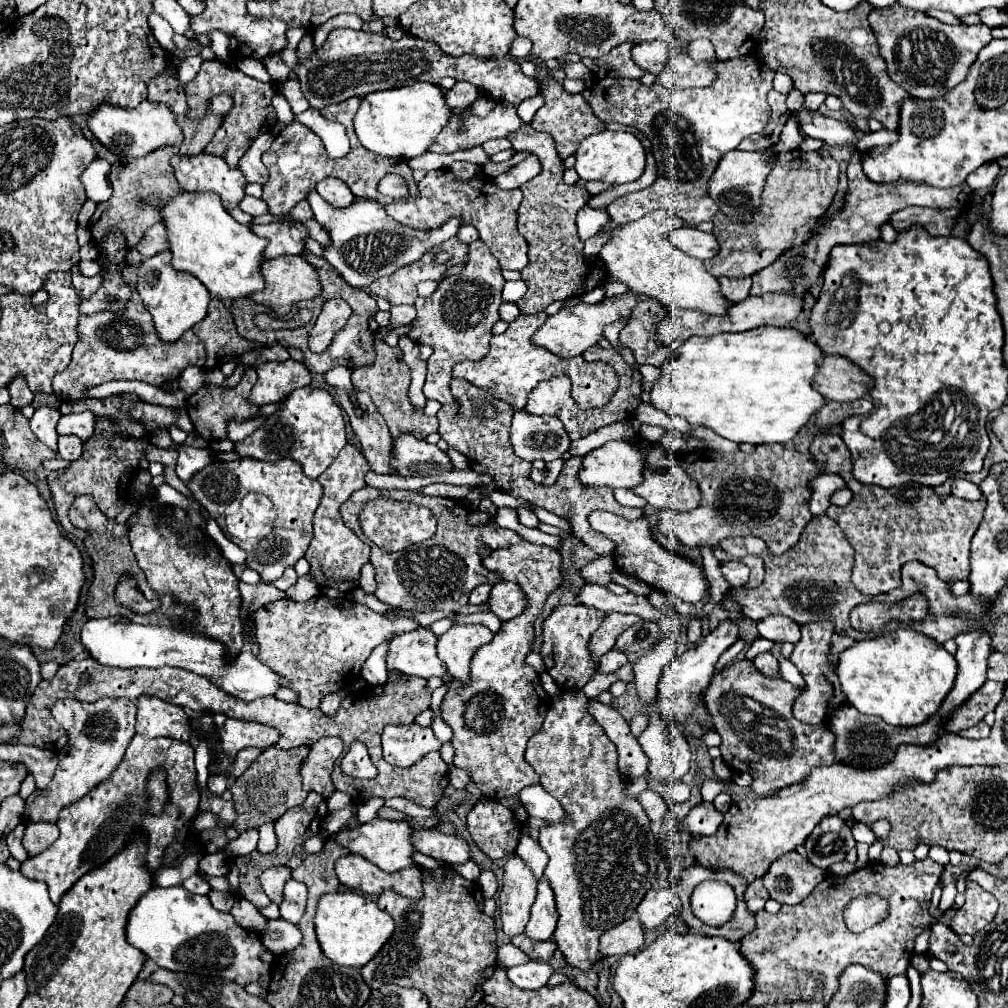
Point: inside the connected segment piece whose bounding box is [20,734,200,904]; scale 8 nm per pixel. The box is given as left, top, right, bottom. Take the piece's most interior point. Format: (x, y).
(97, 827)

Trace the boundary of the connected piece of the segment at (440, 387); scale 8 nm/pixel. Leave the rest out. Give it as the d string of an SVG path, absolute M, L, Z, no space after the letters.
M476 240L470 244L466 268L450 278L444 278L432 296L418 296L416 318L412 322L412 332L408 334L418 344L428 344L434 348L434 354L428 358L428 376L424 384L424 396L438 400L440 404L451 404L456 400L450 394L452 368L464 360L480 360L486 356L492 326L500 320L498 306L502 304L502 270L498 260L490 254L484 242Z

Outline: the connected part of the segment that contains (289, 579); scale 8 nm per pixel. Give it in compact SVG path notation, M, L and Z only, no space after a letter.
M288 568L288 570L282 574L282 578L274 582L274 586L276 586L278 590L288 590L296 580L298 580L298 576L294 574L294 568Z

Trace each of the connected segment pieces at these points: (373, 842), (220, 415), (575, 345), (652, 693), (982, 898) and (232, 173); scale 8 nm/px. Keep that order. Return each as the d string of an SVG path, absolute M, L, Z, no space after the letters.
M374 818L372 822L358 824L358 826L348 828L348 830L340 830L334 836L334 842L340 842L340 846L344 846L350 854L356 854L356 856L362 856L362 858L374 862L384 872L398 872L398 870L414 864L412 862L414 846L410 844L410 834L412 834L412 826L408 822Z
M246 368L240 384L236 388L232 388L232 390L220 388L220 386L202 386L198 392L188 396L186 412L188 412L196 432L208 442L222 440L222 438L226 438L226 426L228 426L230 420L248 420L252 414L256 414L258 406L252 406L246 400L246 388L252 388L254 382L256 382L256 370L254 368Z
M628 292L628 294L624 294L622 298L616 298L616 300L604 298L604 302L600 302L600 304L584 304L582 302L582 304L572 306L572 308L562 308L554 316L550 316L540 326L540 330L536 330L536 334L532 336L532 344L550 350L552 354L556 354L560 358L580 356L586 348L596 346L598 338L604 336L602 330L604 330L606 324L616 322L620 316L630 316L634 308L636 308L636 294L634 292Z
M664 636L648 654L632 662L636 694L646 708L650 708L656 700L656 684L658 684L660 672L676 656L676 644L678 644L676 638Z
M966 880L966 902L960 908L960 912L954 914L950 928L956 934L970 934L974 936L976 932L980 932L984 926L988 926L992 922L992 918L996 916L998 910L998 902L996 898L986 892L980 884Z
M204 152L198 156L176 156L170 164L182 190L212 190L220 196L226 210L236 208L244 198L244 174L238 168L230 168L220 156Z

